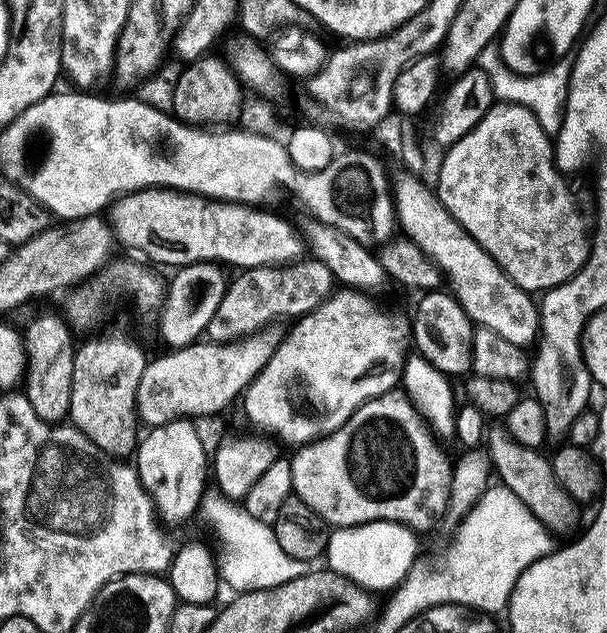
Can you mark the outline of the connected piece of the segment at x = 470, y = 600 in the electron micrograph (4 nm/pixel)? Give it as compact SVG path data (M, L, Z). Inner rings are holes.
M491 487L486 494L474 504L466 517L462 518L456 526L458 534L454 542L446 549L446 563L444 570L448 573L446 581L450 585L438 585L438 597L446 597L446 605L466 605L470 609L477 609L483 613L498 615L505 610L510 603L510 593L514 590L514 584L520 579L524 570L552 552L552 534L545 525L542 525L516 499L511 489L505 487Z

